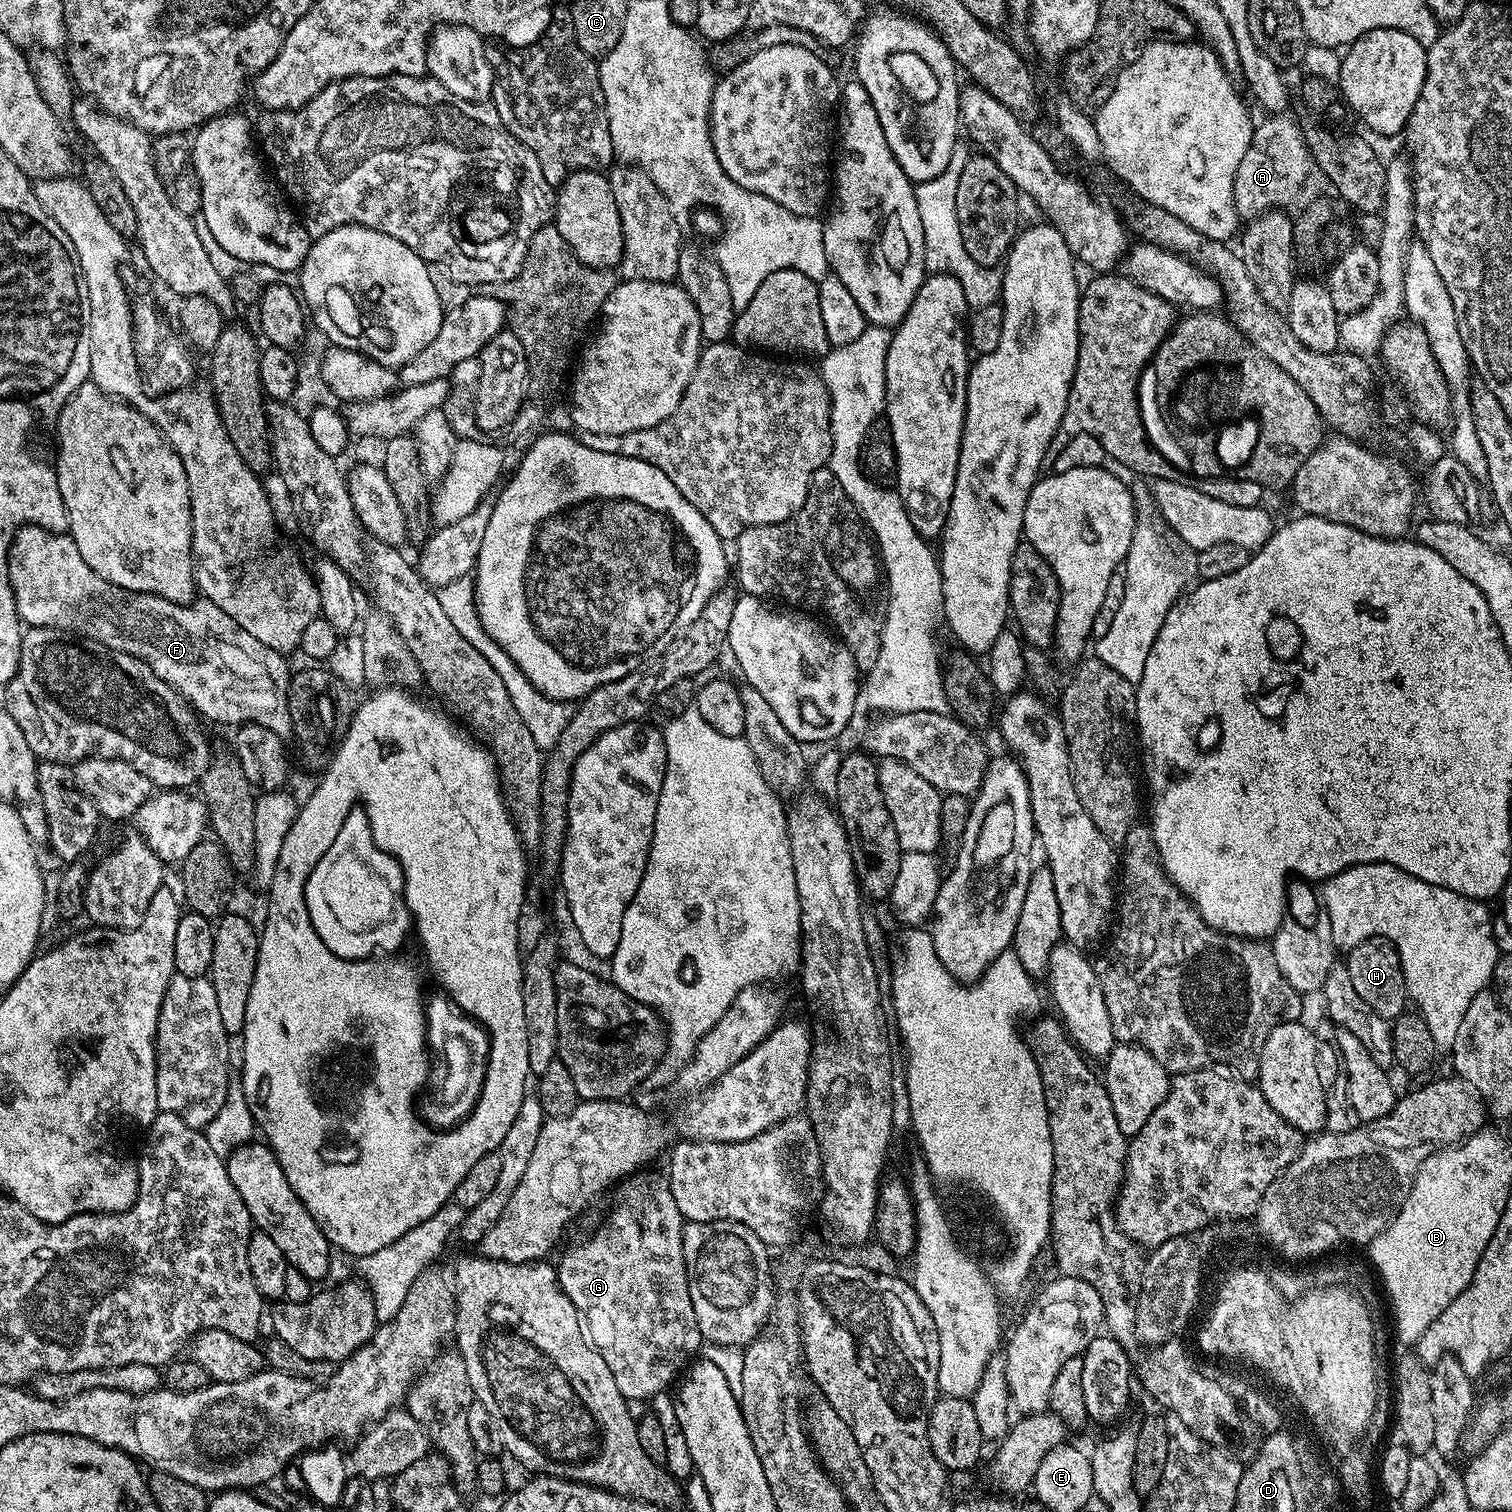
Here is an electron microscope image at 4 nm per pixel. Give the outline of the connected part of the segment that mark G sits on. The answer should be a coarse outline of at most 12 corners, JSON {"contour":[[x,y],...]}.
{"contour":[[634,1179],[556,1268],[629,1402],[702,1348],[685,1218]]}

